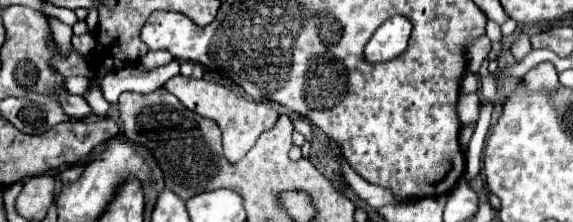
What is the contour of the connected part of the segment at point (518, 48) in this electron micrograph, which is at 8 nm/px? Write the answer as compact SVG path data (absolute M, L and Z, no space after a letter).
M521 33L519 37L517 37L517 41L513 43L513 47L511 47L511 53L513 53L513 57L515 59L521 59L523 55L527 55L531 51L531 43L529 43L529 35L527 33Z

